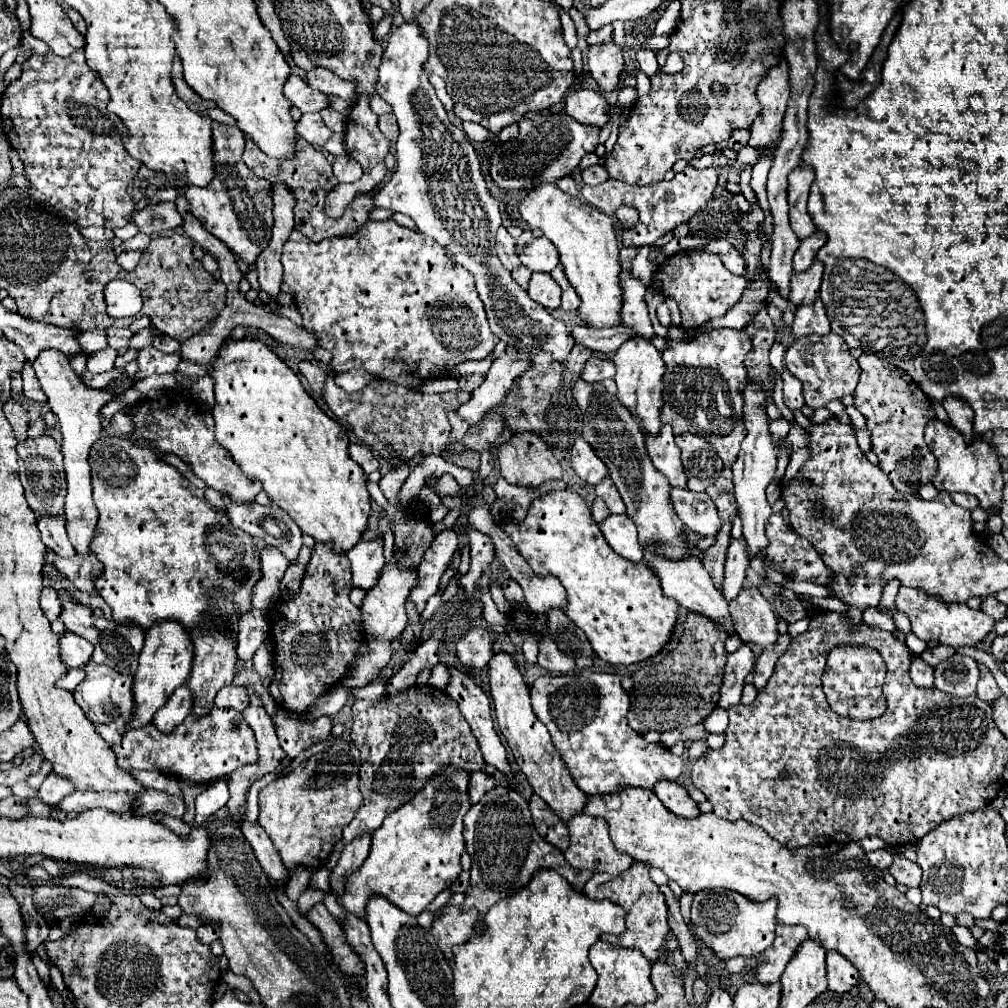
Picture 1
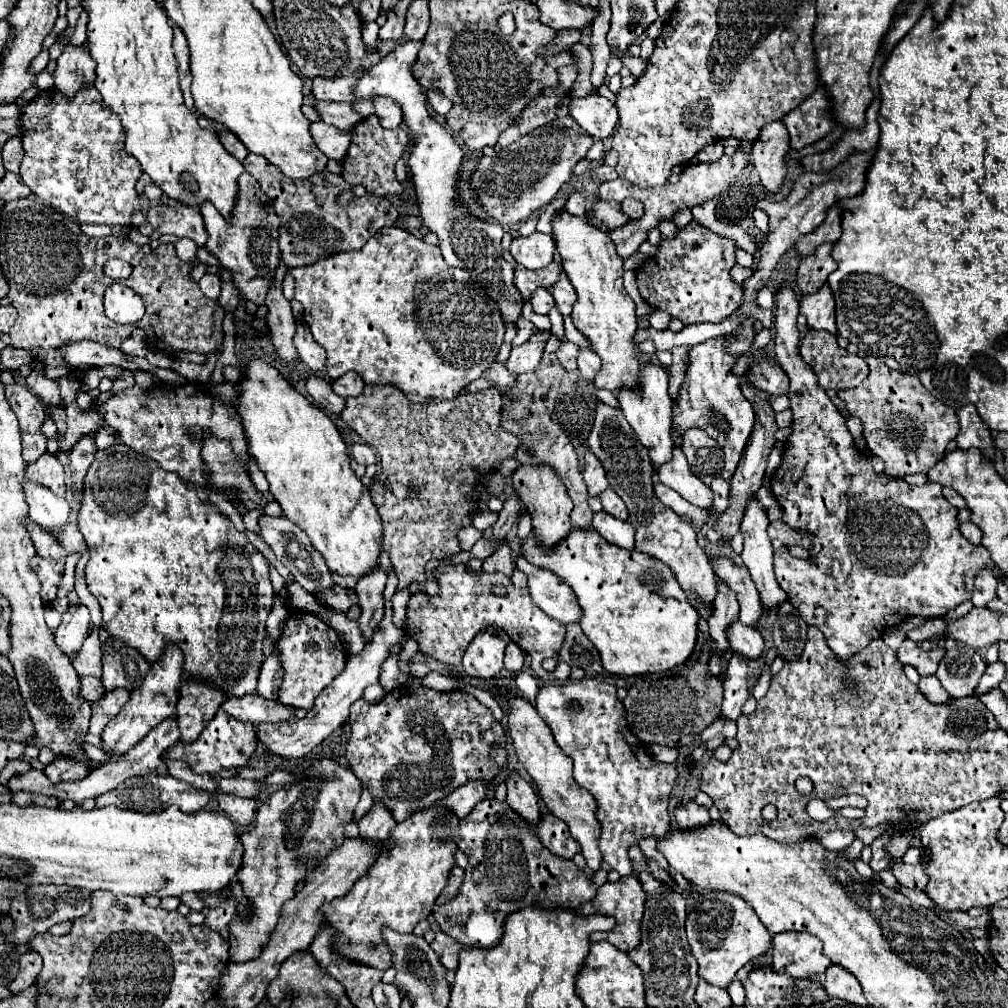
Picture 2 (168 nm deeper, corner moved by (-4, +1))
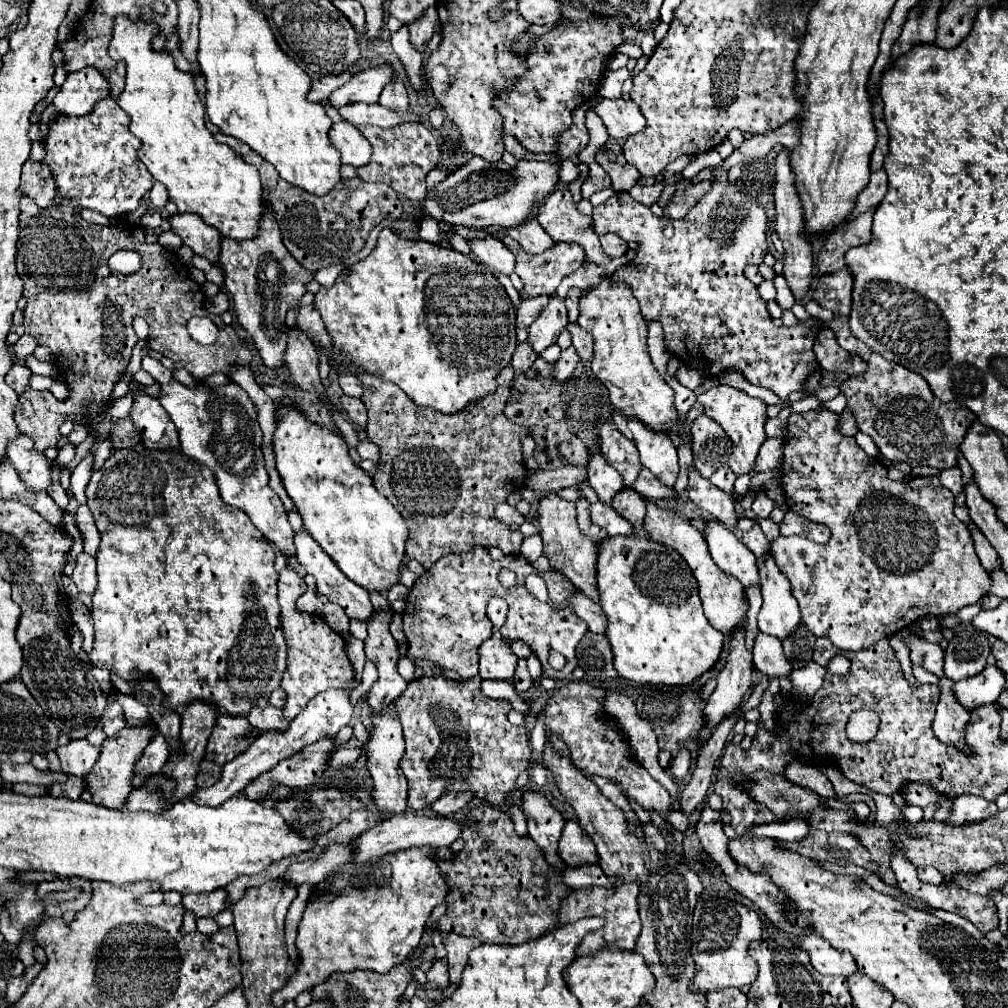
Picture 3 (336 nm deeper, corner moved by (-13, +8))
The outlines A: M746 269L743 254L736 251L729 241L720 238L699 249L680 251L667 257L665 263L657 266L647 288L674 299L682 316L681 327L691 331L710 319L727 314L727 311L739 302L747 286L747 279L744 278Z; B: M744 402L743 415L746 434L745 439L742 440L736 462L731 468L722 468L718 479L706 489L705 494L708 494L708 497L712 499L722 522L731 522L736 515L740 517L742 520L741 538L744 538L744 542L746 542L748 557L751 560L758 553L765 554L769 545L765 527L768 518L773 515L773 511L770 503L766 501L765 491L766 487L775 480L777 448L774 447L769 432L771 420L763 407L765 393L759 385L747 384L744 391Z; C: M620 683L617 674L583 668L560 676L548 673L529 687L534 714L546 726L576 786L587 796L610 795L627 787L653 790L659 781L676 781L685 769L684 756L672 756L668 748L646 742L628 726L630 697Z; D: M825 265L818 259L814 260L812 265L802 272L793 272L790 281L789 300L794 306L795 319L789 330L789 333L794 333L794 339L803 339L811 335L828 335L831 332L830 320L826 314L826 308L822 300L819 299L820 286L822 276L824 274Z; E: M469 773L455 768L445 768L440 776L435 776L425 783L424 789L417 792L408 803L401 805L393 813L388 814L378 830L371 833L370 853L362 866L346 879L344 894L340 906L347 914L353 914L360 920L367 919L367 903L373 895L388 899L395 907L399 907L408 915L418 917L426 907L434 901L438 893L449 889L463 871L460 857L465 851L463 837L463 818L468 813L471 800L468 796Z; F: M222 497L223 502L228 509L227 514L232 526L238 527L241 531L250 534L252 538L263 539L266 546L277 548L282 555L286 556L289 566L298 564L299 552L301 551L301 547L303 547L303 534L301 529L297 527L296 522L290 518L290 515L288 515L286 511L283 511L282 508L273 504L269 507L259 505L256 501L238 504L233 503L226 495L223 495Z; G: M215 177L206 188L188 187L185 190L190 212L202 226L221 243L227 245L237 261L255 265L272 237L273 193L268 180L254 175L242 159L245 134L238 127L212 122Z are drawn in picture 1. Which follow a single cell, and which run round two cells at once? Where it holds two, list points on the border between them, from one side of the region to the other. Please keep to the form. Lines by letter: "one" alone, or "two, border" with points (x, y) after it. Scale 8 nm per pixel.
A: two, border (697, 249), (713, 252), (731, 272), (743, 276)
B: two, border (731, 468), (733, 495), (737, 514)
C: one
D: two, border (818, 299), (810, 304), (796, 305), (794, 307)
E: one
F: one
G: one

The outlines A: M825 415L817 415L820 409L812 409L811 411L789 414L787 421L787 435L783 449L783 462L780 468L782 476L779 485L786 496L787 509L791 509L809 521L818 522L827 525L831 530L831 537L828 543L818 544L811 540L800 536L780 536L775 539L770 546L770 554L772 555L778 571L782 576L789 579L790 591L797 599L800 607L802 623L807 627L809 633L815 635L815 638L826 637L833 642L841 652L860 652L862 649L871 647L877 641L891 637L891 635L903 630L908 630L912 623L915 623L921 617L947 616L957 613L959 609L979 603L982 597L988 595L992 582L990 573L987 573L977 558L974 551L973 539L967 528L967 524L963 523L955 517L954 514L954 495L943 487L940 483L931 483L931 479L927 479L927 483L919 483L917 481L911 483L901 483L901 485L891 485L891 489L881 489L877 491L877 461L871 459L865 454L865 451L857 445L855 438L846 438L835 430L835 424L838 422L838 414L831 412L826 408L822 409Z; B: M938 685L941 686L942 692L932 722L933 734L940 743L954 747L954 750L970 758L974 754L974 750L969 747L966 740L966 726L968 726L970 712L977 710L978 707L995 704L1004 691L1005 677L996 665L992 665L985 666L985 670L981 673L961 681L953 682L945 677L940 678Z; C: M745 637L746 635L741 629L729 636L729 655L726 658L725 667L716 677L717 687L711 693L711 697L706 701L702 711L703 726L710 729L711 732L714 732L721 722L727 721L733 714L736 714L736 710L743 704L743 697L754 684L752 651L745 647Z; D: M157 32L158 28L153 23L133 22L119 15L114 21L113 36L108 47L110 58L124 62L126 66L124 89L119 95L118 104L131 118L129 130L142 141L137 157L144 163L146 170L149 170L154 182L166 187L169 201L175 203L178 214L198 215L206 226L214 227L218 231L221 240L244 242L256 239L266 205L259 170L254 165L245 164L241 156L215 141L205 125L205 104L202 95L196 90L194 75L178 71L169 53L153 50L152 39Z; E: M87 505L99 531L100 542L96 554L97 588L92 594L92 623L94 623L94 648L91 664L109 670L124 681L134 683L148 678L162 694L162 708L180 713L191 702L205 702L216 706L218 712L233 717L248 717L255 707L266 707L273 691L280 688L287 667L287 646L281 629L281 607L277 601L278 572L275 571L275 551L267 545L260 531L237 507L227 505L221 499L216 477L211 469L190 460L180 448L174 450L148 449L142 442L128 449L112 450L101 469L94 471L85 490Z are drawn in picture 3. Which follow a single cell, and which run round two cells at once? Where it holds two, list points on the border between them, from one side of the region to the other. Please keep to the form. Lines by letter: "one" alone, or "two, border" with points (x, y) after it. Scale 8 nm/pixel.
A: one
B: two, border (954, 682), (950, 692), (953, 698), (969, 712)
C: one
D: one
E: one

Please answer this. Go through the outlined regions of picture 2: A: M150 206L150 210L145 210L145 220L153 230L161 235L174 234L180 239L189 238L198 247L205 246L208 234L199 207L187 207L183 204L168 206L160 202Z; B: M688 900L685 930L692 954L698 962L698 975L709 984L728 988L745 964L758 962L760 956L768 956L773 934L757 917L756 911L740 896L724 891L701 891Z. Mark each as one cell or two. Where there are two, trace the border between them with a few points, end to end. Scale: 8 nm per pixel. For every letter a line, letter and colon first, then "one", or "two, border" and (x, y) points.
A: one
B: one

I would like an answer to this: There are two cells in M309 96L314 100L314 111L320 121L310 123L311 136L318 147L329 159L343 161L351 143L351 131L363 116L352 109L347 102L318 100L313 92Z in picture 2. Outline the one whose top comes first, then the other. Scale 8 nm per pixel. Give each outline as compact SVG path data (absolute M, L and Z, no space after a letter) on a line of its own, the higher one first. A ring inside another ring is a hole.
M313 92L307 96L314 100L314 111L318 113L320 121L332 127L342 131L352 131L353 126L363 120L363 116L352 109L352 104L318 100Z
M322 121L310 123L311 136L318 147L329 159L343 161L351 143L351 131L342 131Z

